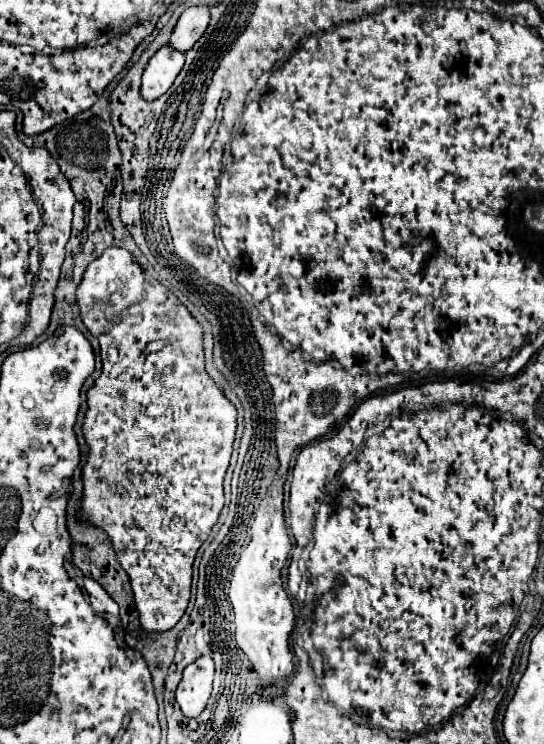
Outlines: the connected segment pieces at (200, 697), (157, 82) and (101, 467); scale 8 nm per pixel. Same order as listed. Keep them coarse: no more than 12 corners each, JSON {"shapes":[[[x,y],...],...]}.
{"shapes":[[[200,657],[184,669],[176,701],[196,719],[212,693],[214,661]],[[164,45],[144,67],[140,93],[164,95],[184,65],[184,55]],[[126,249],[76,289],[100,341],[76,519],[142,629],[188,607],[236,407]]]}

